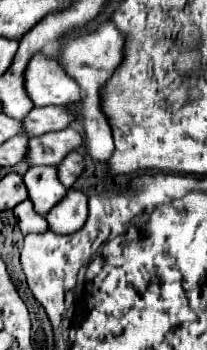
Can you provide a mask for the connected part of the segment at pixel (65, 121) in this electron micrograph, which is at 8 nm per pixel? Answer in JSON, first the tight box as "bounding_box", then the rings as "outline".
{"bounding_box":[24,107,76,137],"outline":[[[34,107],[24,119],[26,137],[38,137],[50,131],[60,131],[76,121],[76,115],[66,107]]]}

